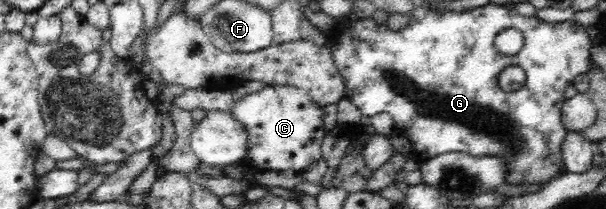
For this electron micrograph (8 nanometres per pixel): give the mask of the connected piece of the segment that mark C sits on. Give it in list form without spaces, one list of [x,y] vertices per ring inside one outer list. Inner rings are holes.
[[[266,85],[233,103],[232,117],[247,134],[247,157],[244,163],[263,171],[305,171],[321,157],[323,139],[323,110],[310,95],[295,86]]]

